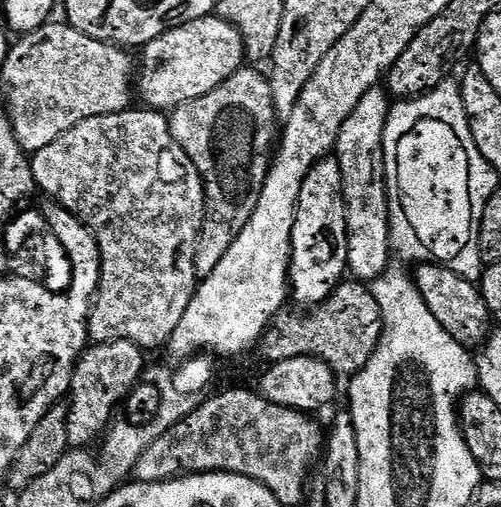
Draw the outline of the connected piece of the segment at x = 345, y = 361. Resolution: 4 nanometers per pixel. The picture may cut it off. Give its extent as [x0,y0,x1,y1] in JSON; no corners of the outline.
[260,283,382,375]

